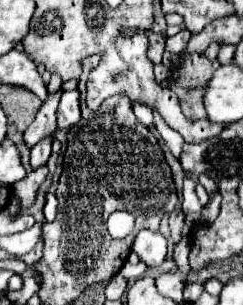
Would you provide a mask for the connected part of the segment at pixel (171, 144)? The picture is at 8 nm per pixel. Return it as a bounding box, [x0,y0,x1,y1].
[154,112,184,160]

